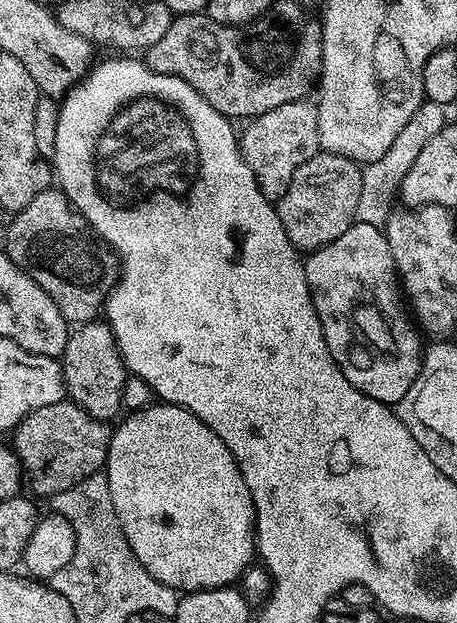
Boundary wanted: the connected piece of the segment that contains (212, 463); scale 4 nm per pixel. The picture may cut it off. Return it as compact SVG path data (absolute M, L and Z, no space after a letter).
M153 404L144 410L133 410L127 415L128 419L112 431L112 439L108 445L108 460L106 475L108 479L108 498L111 508L120 522L120 528L128 541L129 548L138 564L162 585L177 592L194 590L209 590L219 586L231 586L241 577L248 566L253 565L256 549L256 509L250 496L250 488L246 488L246 480L242 480L242 472L226 444L198 416L194 416L184 406Z

